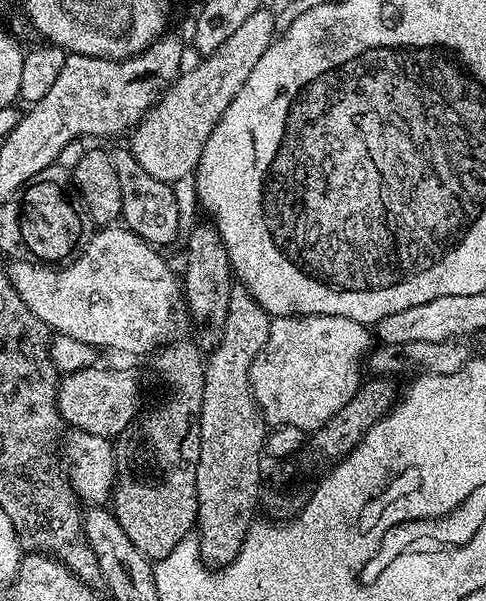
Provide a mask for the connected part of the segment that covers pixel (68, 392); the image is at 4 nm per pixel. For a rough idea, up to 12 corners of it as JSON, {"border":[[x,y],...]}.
{"border":[[129,368],[62,375],[70,429],[117,438],[142,411]]}

